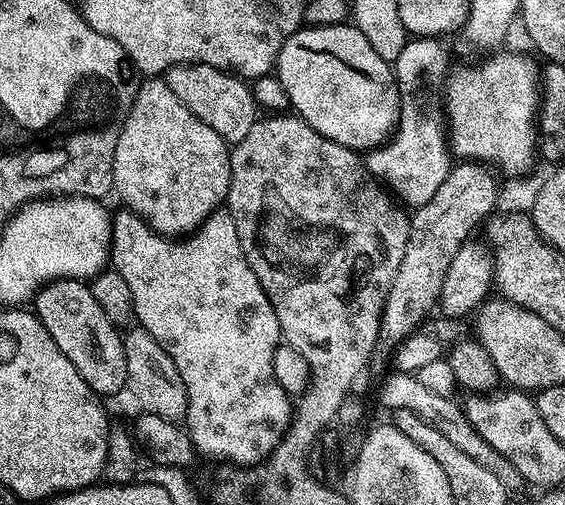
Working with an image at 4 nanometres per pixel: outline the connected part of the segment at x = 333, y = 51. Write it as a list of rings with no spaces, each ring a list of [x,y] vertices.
[[[350,22],[328,27],[304,26],[294,31],[285,41],[279,54],[277,74],[285,85],[287,102],[294,114],[303,119],[317,133],[345,145],[353,151],[366,153],[383,146],[391,138],[399,121],[399,84],[395,81],[392,64],[381,59],[380,54],[369,45],[365,34]]]

